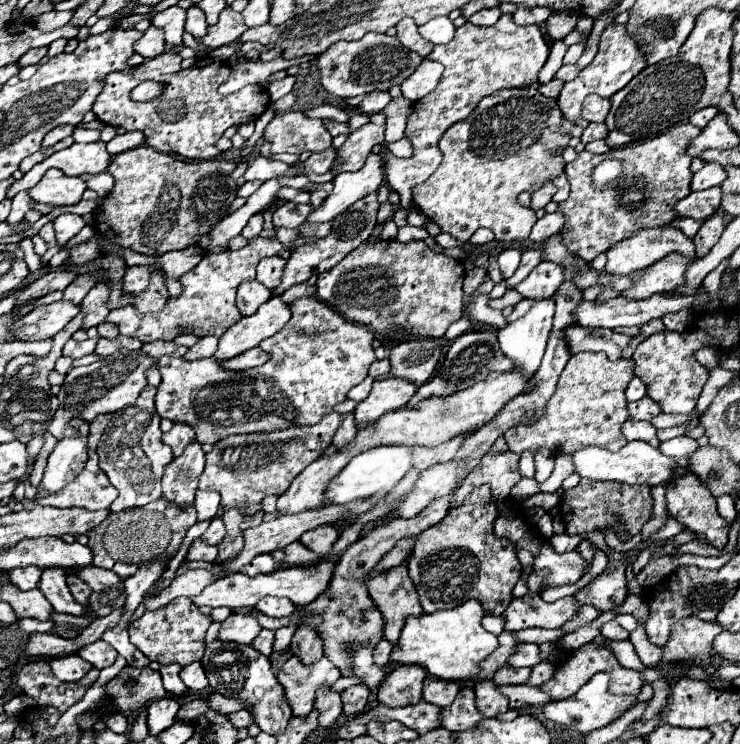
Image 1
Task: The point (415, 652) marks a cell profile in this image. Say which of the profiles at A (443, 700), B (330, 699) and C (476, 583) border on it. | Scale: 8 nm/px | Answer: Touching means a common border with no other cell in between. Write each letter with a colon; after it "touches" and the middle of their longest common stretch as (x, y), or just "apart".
A: touches (445, 679)
B: apart
C: touches (459, 605)

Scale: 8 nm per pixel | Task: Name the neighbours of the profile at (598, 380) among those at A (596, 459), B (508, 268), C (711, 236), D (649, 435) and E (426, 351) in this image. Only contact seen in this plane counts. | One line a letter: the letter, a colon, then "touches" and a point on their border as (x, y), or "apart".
A: touches (601, 447)
B: apart
C: apart
D: touches (622, 430)
E: apart

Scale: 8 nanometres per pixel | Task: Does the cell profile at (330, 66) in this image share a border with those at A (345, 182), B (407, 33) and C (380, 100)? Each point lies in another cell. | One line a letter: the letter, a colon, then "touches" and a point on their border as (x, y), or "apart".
A: apart
B: touches (408, 47)
C: touches (376, 90)

